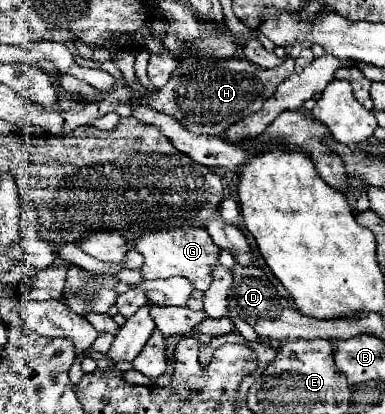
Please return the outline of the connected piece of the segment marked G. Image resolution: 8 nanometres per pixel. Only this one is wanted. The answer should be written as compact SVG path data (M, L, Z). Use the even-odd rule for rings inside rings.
M184 227L184 229L168 229L168 231L150 231L136 235L134 249L138 249L146 263L140 269L144 279L168 279L174 275L186 277L194 283L196 289L206 291L212 283L212 271L216 265L220 265L220 249L214 245L210 235L202 227Z

